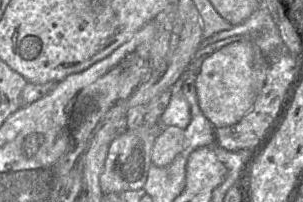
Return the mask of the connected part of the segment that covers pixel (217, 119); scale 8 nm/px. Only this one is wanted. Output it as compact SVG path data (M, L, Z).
M235 41L209 55L195 81L198 105L215 128L240 121L252 107L265 80L267 60L250 41Z

